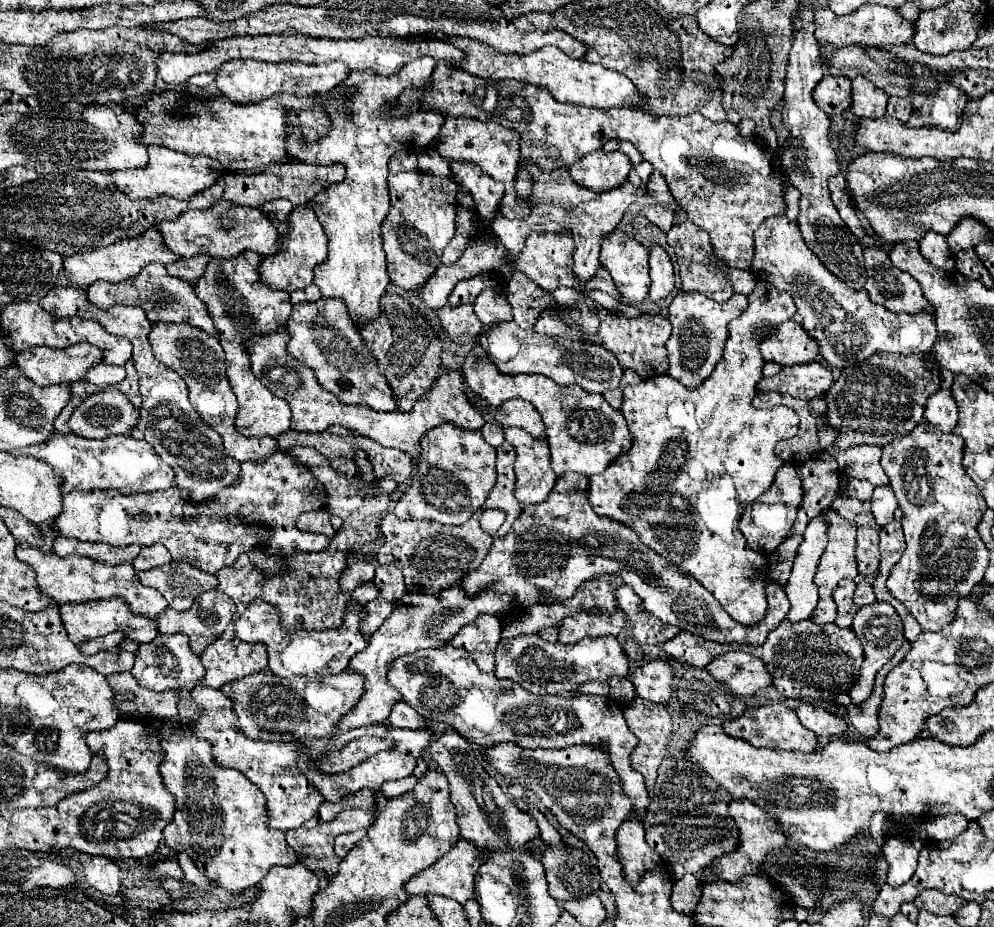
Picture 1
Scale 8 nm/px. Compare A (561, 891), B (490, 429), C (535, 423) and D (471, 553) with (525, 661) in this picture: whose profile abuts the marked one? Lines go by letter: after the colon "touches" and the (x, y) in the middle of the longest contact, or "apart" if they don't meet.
A: apart
B: apart
C: apart
D: apart

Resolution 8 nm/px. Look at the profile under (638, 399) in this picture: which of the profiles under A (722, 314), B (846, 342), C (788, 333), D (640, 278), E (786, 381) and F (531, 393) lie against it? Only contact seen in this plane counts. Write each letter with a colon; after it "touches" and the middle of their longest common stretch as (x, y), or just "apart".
A: touches (721, 354)
B: touches (780, 290)
C: touches (766, 335)
D: apart
E: touches (757, 384)
F: touches (623, 454)

